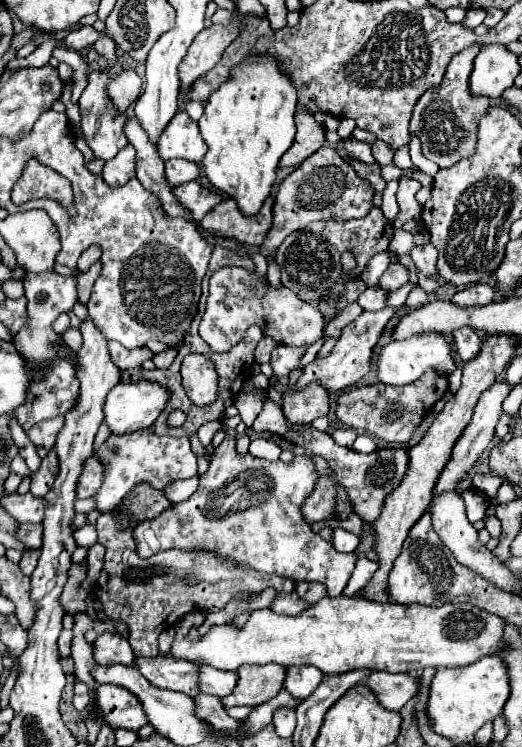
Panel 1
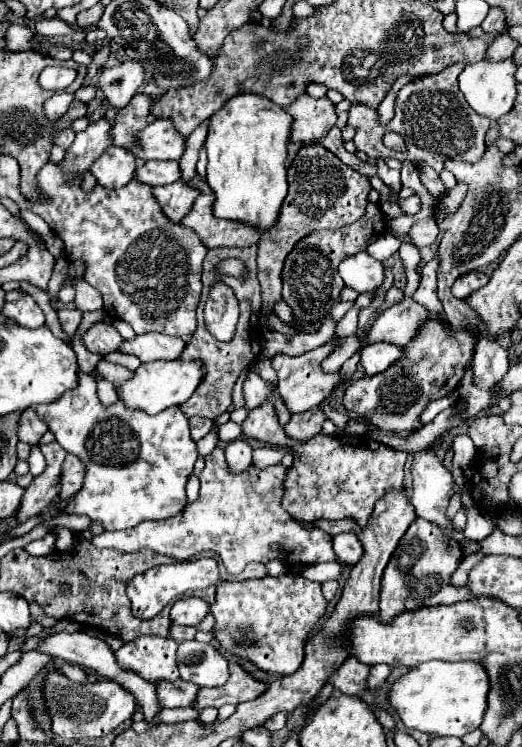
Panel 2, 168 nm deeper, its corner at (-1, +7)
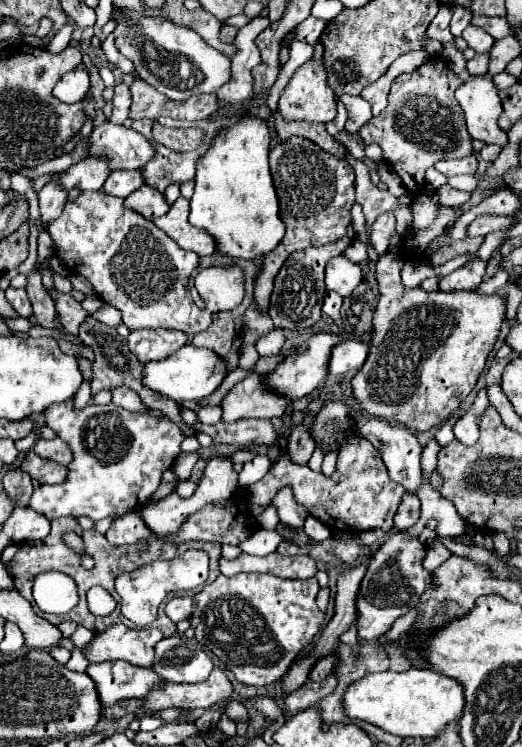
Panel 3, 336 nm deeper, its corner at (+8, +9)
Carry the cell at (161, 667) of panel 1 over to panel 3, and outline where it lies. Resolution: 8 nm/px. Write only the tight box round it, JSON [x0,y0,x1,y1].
[86,624,162,666]

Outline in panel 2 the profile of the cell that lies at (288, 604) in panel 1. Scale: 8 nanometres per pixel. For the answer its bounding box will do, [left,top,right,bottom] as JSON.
[209,574,327,676]

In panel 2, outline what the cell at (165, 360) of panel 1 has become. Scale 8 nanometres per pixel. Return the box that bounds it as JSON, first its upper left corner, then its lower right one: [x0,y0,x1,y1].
[117,332,185,362]

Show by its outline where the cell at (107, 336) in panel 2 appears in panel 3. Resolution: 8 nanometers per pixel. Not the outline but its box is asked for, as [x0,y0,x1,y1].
[52,292,88,334]

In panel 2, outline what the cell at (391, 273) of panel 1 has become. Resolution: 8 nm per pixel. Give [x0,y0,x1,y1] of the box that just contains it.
[339,252,383,292]

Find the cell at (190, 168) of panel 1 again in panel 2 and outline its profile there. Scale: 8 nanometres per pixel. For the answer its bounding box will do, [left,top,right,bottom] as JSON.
[133,160,179,186]

